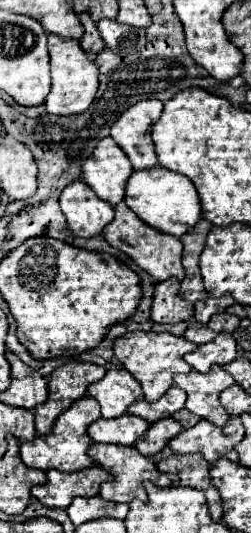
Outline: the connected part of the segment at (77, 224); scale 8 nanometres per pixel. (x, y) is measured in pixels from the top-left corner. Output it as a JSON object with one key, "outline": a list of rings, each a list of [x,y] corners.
{"outline":[[[73,181],[63,189],[61,211],[77,237],[95,237],[113,219],[113,207],[99,199],[83,181]]]}

